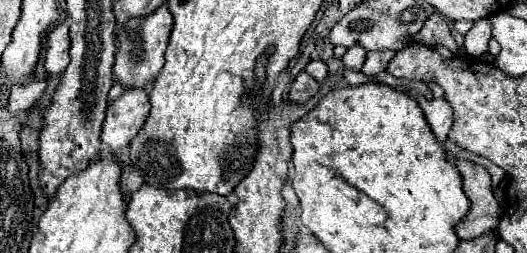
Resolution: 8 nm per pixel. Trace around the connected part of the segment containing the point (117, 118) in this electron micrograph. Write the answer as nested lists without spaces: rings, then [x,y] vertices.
[[[127,89],[119,99],[115,99],[103,123],[101,139],[109,145],[111,153],[129,147],[131,139],[137,135],[145,117],[149,113],[149,95],[145,89]]]

